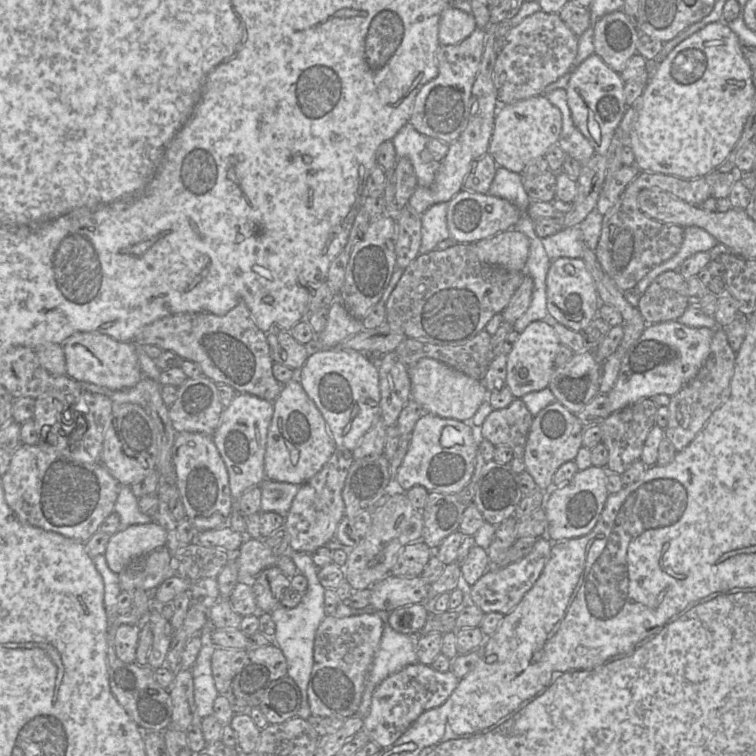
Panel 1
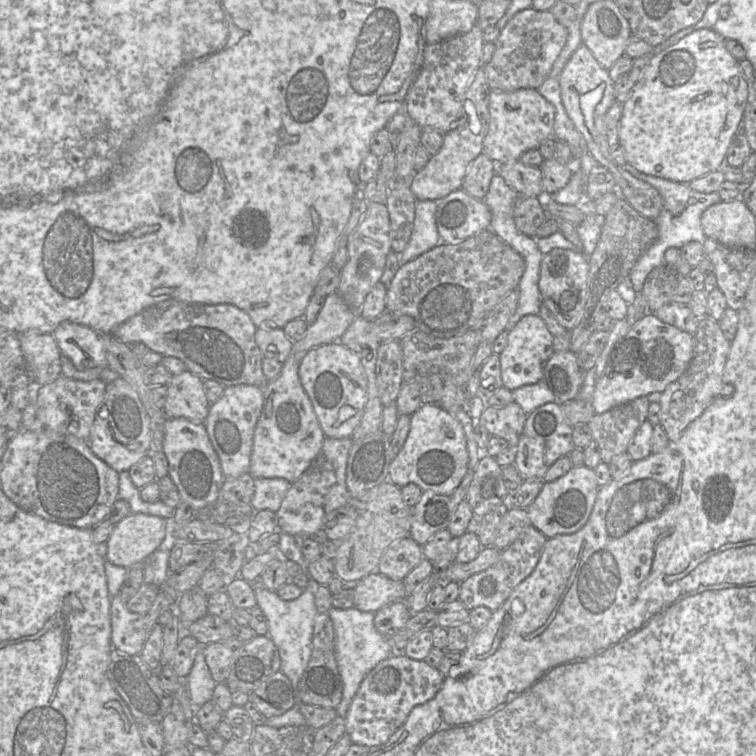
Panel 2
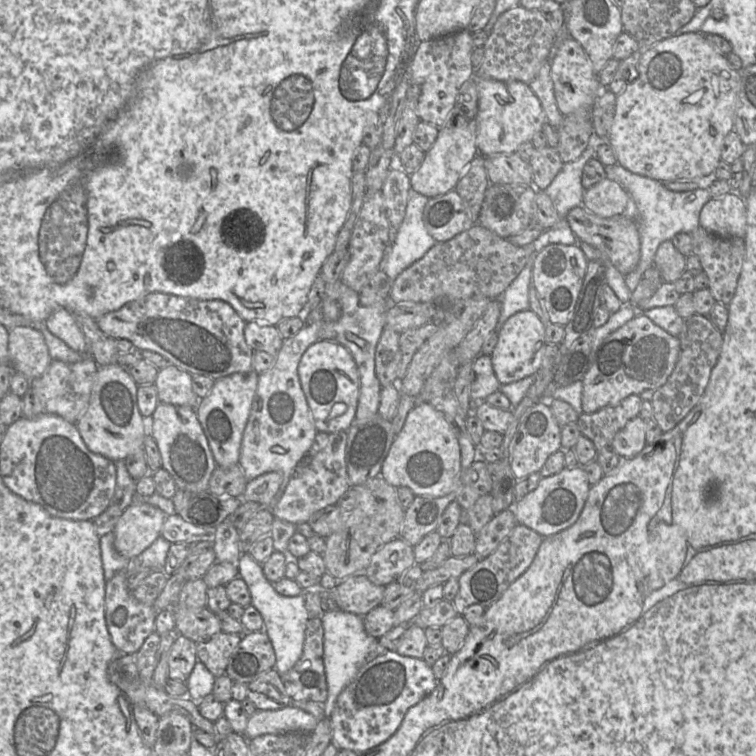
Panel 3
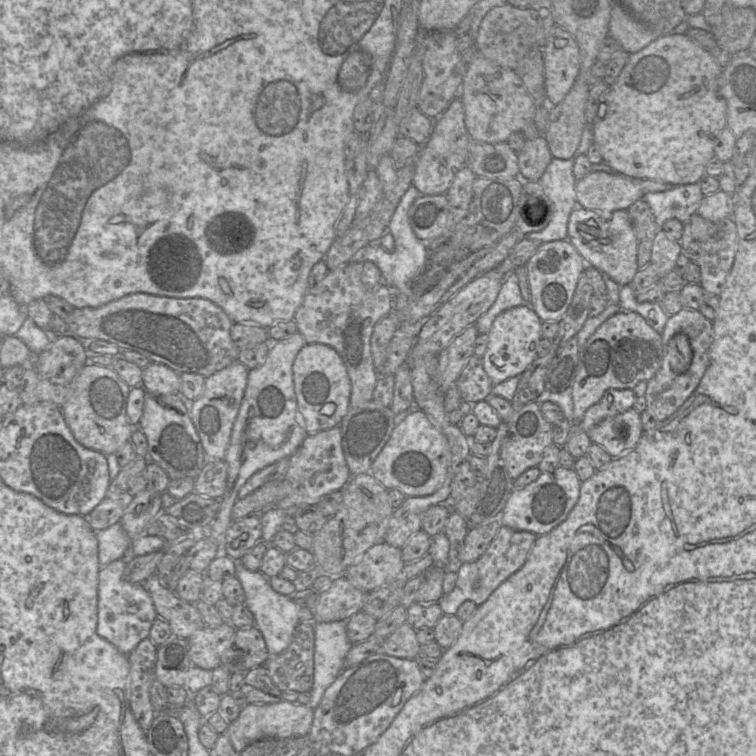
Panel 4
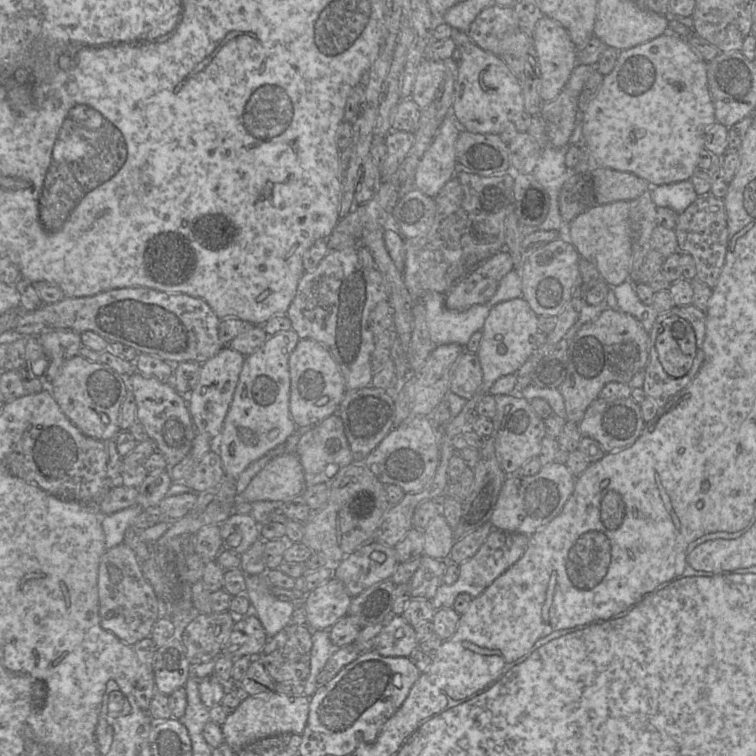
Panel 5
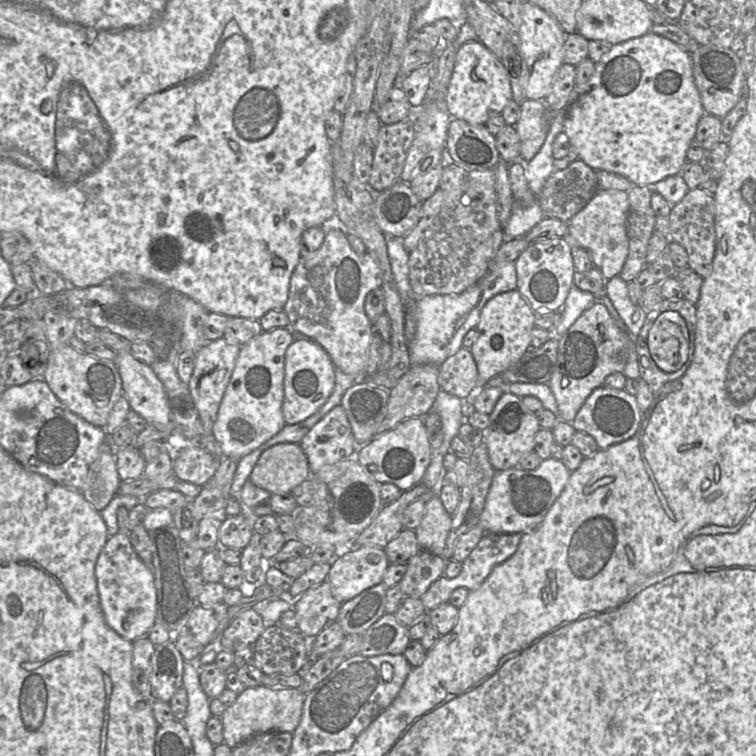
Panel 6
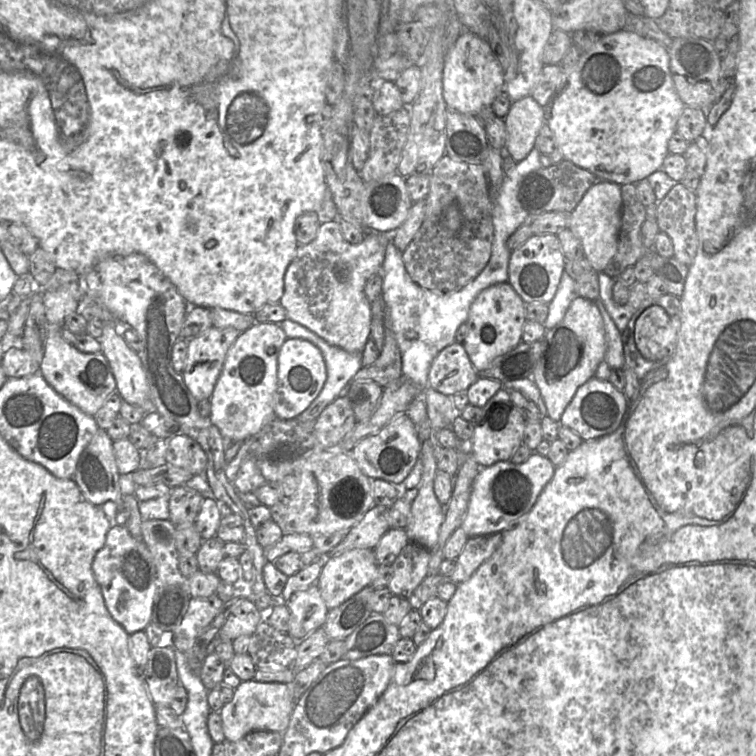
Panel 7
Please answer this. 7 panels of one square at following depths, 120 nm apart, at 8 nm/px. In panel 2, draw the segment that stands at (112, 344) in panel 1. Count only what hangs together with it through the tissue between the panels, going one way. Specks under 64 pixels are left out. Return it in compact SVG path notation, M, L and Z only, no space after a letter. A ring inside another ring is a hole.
M71 321L61 322L52 332L62 355L79 370L106 368L106 350L94 329Z

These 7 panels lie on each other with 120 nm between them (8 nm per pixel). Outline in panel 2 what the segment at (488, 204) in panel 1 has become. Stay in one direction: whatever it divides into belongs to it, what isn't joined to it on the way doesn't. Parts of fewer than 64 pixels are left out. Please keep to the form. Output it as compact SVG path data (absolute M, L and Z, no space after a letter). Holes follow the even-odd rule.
M463 189L433 201L437 205L437 230L446 244L460 243L483 230L490 229L489 208L483 200L475 199Z

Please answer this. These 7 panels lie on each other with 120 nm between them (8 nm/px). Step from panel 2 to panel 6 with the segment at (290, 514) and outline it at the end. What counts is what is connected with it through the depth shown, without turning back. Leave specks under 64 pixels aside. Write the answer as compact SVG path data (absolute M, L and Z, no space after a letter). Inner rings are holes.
M341 405L334 407L303 437L300 447L307 456L310 474L316 473L325 465L334 464L342 459L356 459L360 444L352 434L346 412Z

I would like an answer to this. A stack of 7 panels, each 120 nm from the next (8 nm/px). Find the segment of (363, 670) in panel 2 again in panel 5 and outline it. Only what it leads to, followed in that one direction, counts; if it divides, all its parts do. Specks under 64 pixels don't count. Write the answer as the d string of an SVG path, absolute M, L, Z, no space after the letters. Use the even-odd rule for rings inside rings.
M329 630L312 631L310 674L305 682L305 695L311 697L318 688L317 677L338 648L331 642Z

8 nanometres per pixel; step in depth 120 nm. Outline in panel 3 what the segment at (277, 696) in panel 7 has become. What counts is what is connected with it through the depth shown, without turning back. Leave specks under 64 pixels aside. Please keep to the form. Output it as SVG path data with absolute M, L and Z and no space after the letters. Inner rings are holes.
M292 706L278 710L256 710L248 718L243 736L252 740L264 734L278 734L286 732L313 732L318 725L311 714Z

